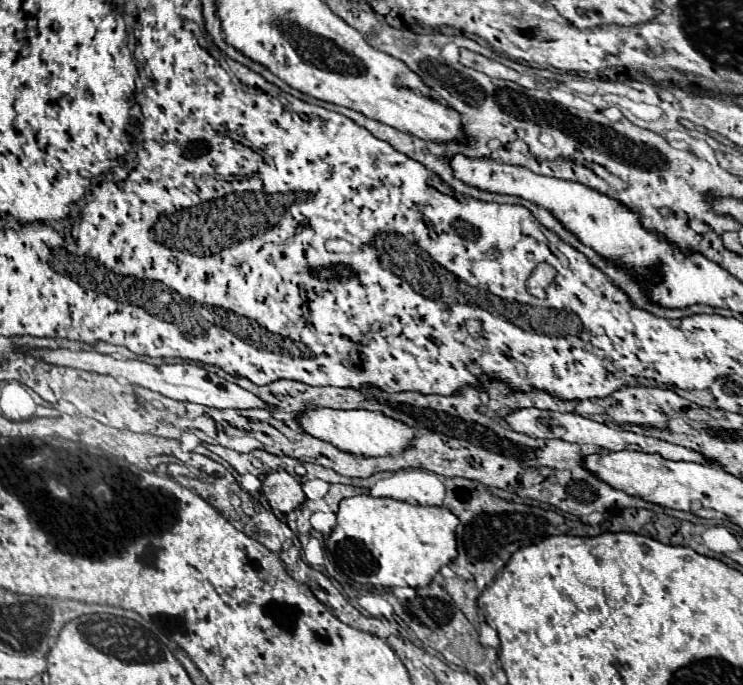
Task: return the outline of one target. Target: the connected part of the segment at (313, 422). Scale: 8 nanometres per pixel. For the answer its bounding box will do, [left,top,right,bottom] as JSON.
[301,409,413,457]

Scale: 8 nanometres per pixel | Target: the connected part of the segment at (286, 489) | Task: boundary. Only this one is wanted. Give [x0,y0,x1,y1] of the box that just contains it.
[263,471,305,513]

